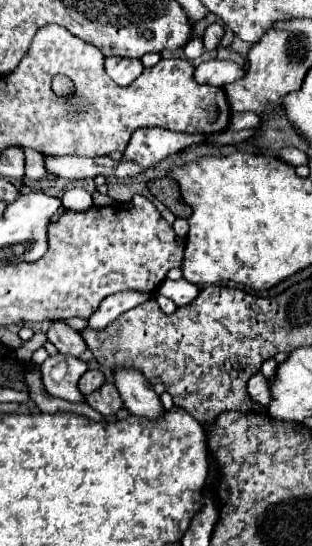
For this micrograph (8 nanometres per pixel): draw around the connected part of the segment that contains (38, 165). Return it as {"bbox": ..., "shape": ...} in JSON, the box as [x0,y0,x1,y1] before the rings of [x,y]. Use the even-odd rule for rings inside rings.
{"bbox":[24,148,56,180],"shape":[[[24,148],[24,154],[26,154],[26,178],[30,180],[44,180],[44,178],[56,178],[54,174],[50,174],[46,170],[46,164],[44,164],[44,156],[36,150],[30,150],[30,148]]]}

